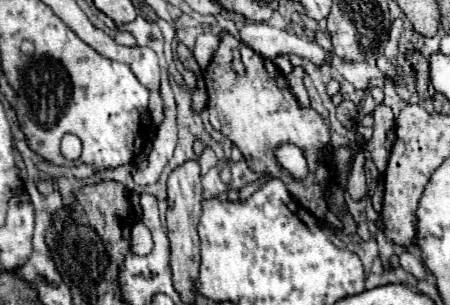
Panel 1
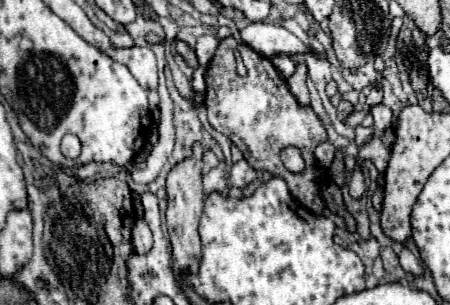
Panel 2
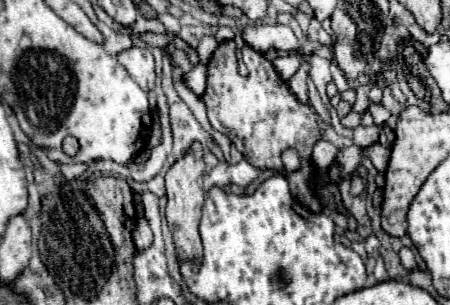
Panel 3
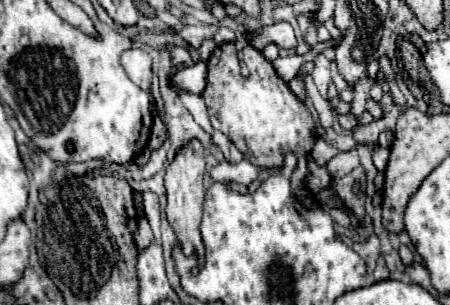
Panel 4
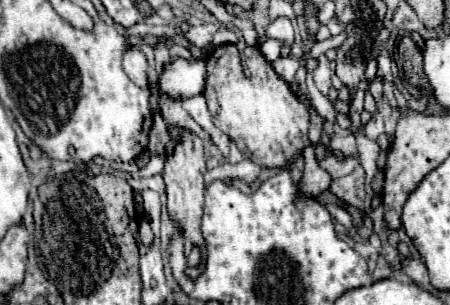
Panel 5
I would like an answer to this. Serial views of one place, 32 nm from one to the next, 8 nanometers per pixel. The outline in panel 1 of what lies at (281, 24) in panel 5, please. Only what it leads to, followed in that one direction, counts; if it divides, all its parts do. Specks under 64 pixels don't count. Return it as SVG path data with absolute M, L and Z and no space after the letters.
M248 22L240 30L240 38L256 54L260 54L268 60L274 60L280 54L296 54L302 58L310 58L314 64L322 64L322 62L328 62L328 54L330 54L328 50L320 48L318 44L306 42L288 30L274 28L266 22L262 22L262 24Z

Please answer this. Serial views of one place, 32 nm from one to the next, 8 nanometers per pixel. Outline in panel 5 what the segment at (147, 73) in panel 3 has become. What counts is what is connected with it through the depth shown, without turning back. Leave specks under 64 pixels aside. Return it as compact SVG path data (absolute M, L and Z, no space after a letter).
M130 48L123 54L122 66L128 78L138 84L140 88L148 88L148 74L146 74L146 58L142 56L142 52Z

